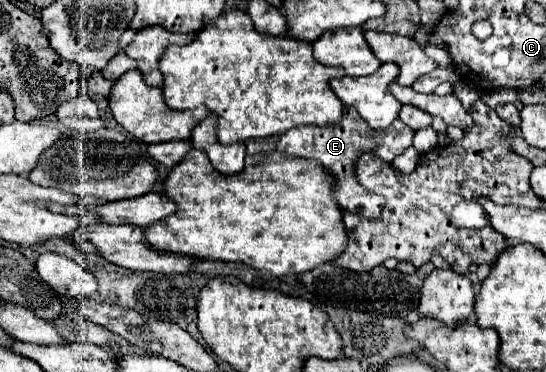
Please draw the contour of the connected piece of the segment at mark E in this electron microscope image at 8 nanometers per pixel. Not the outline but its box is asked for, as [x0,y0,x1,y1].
[246,106,413,218]

